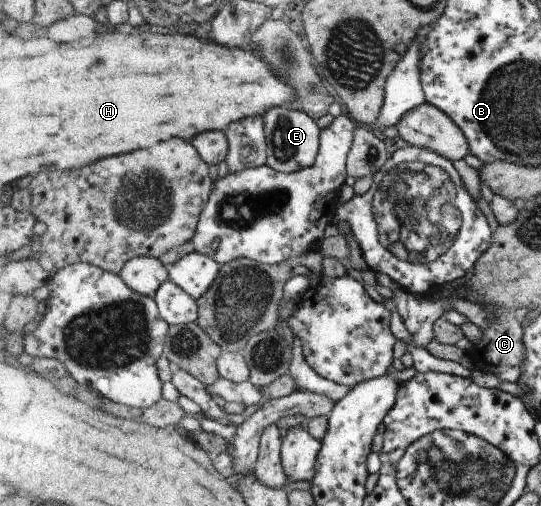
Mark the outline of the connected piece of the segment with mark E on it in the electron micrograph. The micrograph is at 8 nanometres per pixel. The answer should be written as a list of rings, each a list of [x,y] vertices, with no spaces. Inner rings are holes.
[[[287,105],[272,108],[263,118],[267,137],[266,152],[269,155],[266,165],[279,172],[290,173],[312,167],[316,163],[323,133],[316,118],[305,111],[290,109]]]

